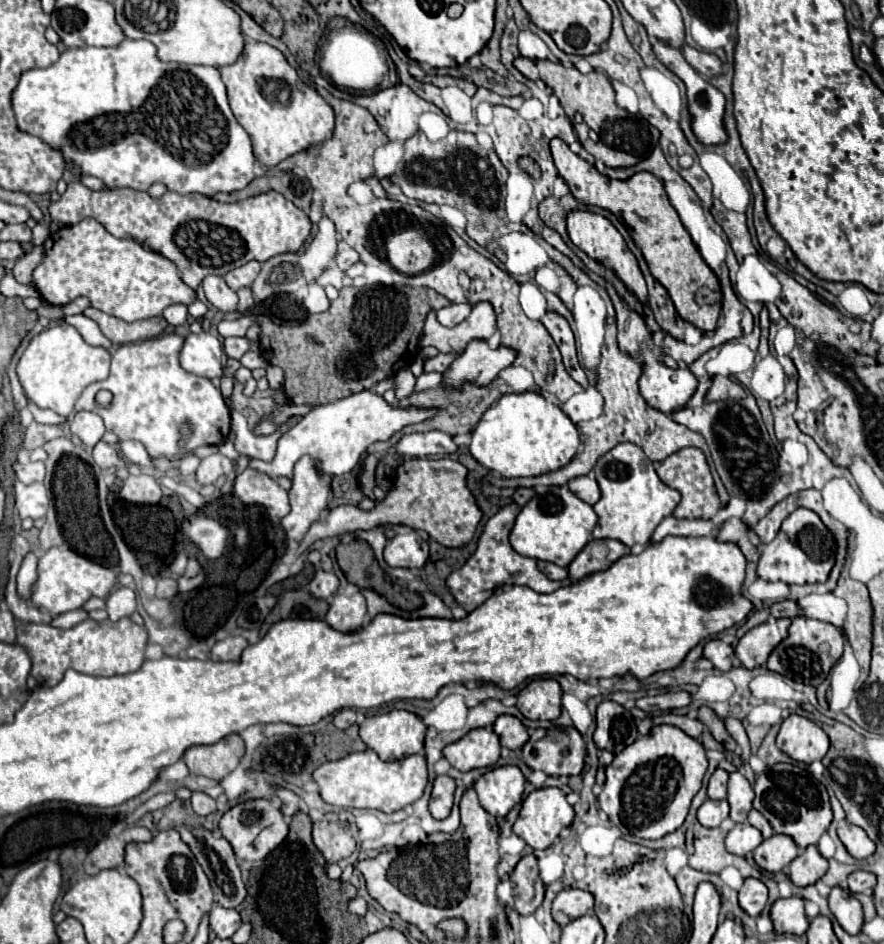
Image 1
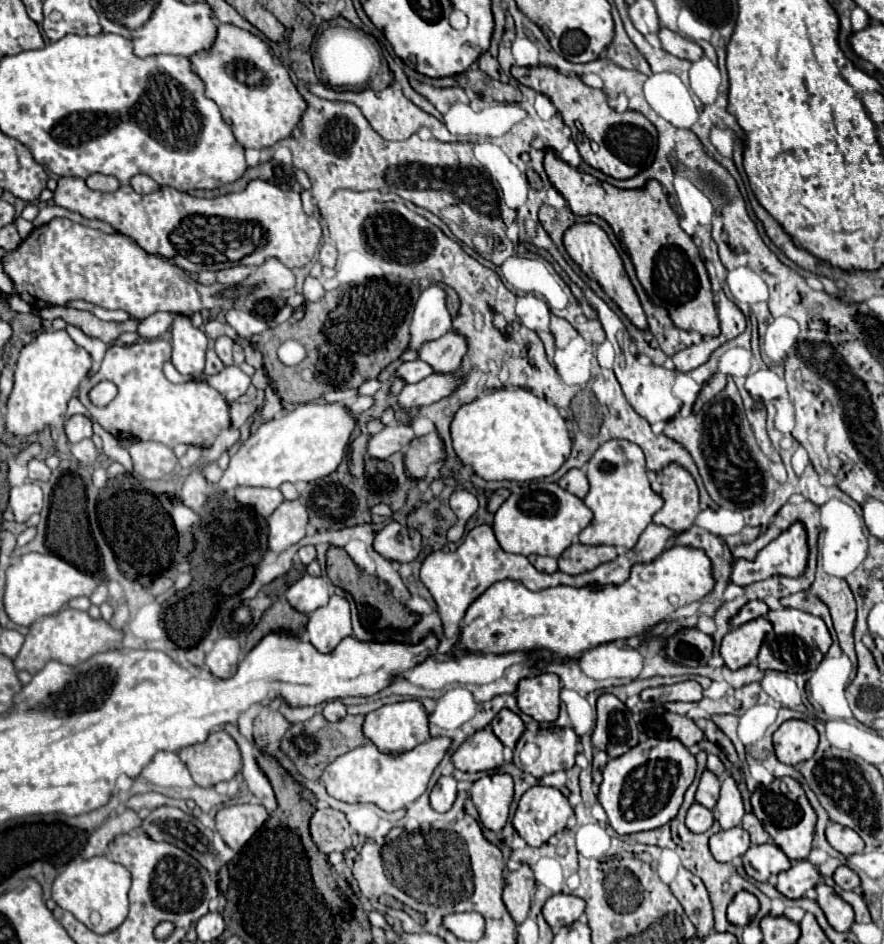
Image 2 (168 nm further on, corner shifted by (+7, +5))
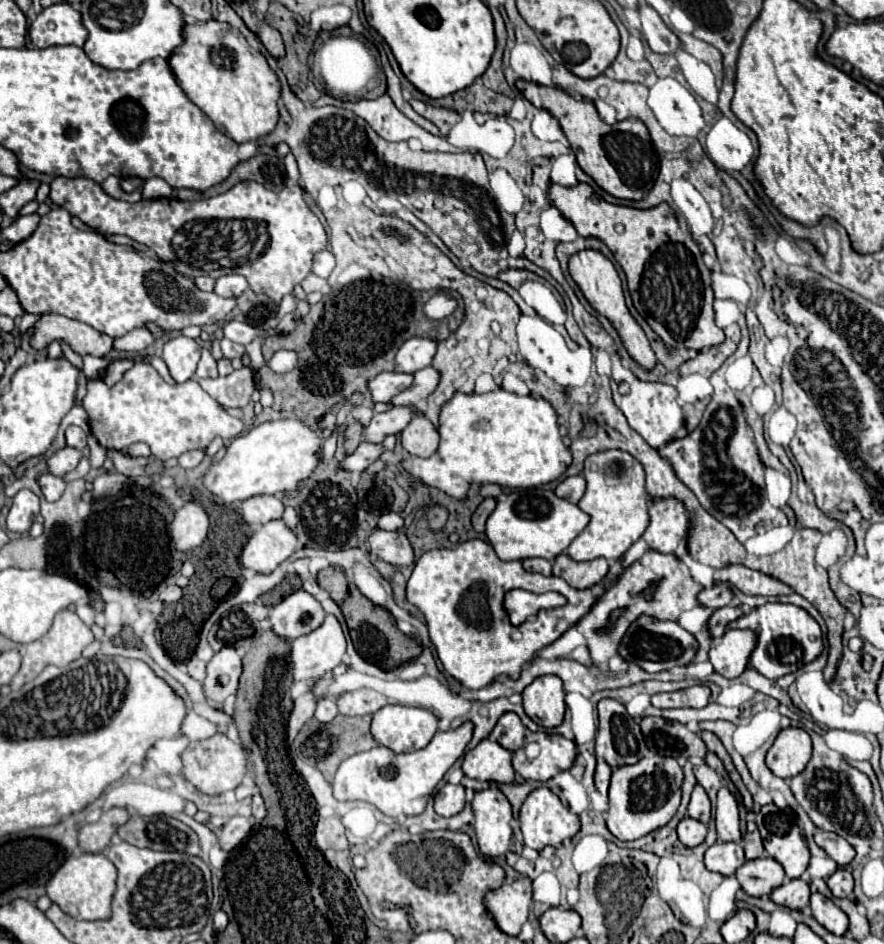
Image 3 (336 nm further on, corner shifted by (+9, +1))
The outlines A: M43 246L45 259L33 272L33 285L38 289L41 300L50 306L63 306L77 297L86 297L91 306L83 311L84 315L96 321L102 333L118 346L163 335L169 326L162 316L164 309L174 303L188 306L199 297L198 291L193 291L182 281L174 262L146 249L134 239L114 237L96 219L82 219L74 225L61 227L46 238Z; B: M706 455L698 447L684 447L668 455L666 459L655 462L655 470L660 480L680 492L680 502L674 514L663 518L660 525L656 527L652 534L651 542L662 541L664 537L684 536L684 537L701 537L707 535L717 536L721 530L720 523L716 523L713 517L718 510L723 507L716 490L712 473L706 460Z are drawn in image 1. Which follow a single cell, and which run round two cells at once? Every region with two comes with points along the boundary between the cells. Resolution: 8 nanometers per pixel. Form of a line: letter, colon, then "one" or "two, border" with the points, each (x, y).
A: two, border (90, 306), (128, 321), (148, 318), (150, 316), (161, 316)
B: two, border (672, 514), (682, 518), (712, 518)

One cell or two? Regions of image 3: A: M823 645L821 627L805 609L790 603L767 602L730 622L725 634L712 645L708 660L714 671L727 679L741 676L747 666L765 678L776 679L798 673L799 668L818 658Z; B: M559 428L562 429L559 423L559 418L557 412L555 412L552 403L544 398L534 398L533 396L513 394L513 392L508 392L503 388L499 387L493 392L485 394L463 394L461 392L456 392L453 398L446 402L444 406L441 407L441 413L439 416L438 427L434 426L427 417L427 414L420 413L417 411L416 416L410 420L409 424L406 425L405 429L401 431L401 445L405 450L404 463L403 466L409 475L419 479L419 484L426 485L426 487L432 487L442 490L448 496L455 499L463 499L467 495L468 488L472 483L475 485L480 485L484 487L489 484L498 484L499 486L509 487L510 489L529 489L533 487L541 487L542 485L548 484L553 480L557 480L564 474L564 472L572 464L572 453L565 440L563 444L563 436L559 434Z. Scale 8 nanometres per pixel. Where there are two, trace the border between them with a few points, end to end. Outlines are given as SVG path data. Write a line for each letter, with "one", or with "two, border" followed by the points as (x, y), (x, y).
A: two, border (728, 628), (750, 628), (757, 634), (756, 644), (750, 653), (749, 665)
B: two, border (438, 427), (438, 446), (431, 455), (419, 457), (405, 454)

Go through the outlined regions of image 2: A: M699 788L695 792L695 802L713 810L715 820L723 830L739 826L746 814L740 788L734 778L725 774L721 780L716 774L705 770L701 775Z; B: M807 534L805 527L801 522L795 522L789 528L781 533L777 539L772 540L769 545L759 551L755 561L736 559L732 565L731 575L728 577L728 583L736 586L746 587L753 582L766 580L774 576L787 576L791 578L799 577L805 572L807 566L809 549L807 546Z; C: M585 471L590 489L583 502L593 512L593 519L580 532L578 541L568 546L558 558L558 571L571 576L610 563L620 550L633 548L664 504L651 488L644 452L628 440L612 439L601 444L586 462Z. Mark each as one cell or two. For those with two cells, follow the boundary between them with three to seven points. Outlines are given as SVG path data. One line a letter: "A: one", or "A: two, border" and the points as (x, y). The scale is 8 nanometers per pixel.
A: two, border (720, 780), (718, 800), (714, 805), (714, 809)
B: one
C: two, border (577, 542), (592, 546), (606, 544), (615, 546), (619, 550)

